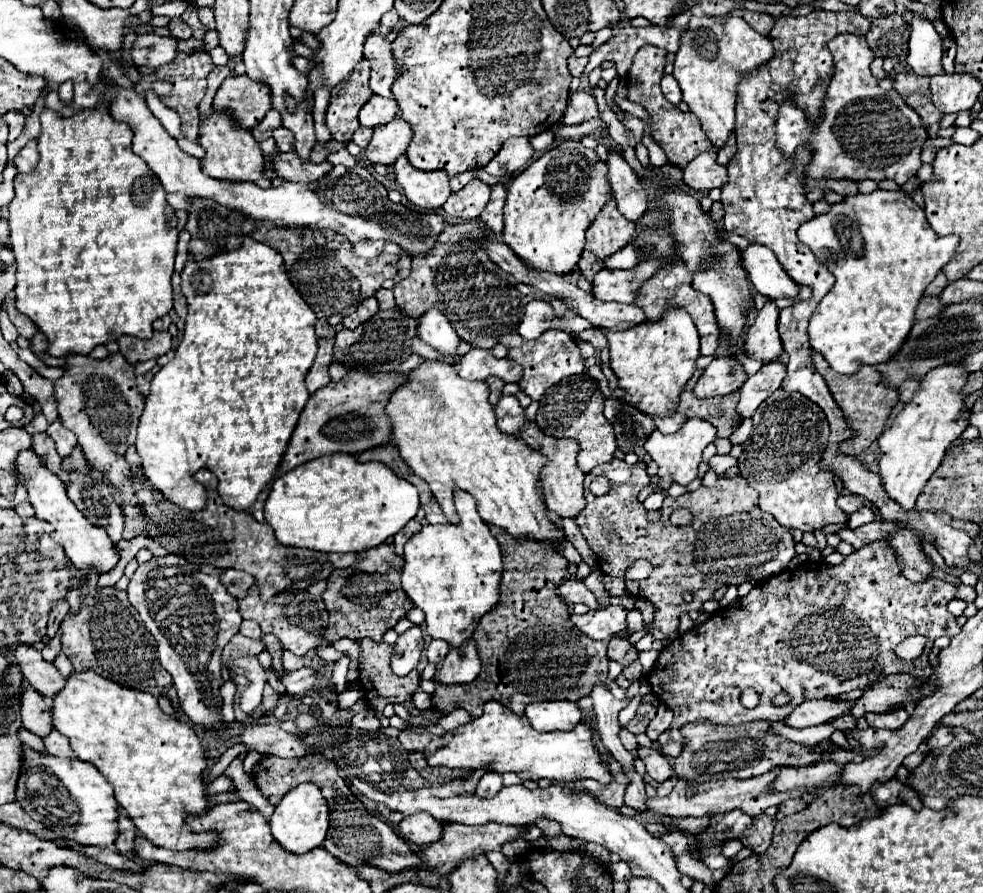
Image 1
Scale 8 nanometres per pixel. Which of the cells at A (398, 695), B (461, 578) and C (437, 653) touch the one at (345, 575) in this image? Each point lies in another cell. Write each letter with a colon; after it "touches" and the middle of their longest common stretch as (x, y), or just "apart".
A: touches (369, 638)
B: touches (402, 585)
C: apart

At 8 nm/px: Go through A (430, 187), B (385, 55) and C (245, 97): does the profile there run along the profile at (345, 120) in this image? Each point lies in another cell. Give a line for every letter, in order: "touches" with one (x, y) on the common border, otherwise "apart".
A: apart
B: touches (369, 75)
C: apart

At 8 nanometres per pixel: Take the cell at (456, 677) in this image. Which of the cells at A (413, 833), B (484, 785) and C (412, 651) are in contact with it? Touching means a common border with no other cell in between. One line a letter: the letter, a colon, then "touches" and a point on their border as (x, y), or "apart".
A: apart
B: apart
C: apart

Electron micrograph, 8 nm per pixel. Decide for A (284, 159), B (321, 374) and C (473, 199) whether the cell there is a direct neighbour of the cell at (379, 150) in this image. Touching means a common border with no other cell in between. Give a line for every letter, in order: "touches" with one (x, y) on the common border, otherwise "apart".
A: apart
B: apart
C: apart

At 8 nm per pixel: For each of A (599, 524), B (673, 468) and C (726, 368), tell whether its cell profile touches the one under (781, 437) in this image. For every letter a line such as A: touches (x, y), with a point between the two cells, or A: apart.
A: touches (758, 504)
B: apart
C: apart

